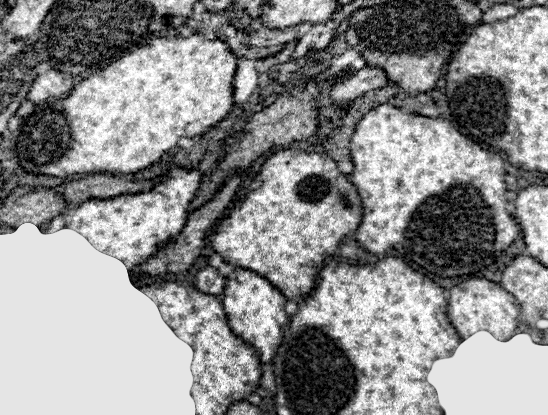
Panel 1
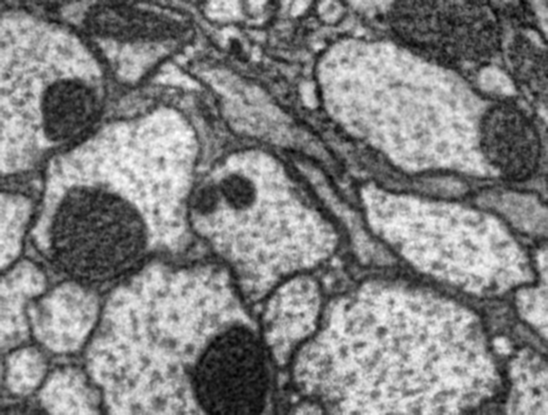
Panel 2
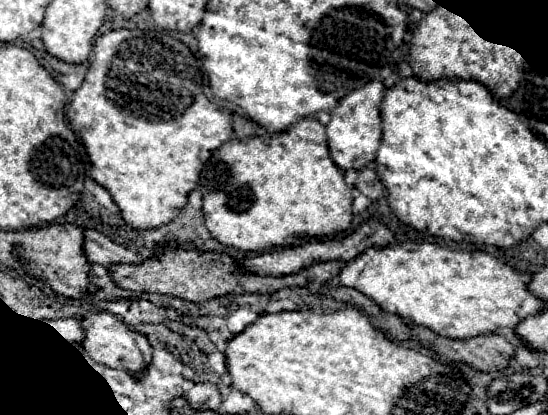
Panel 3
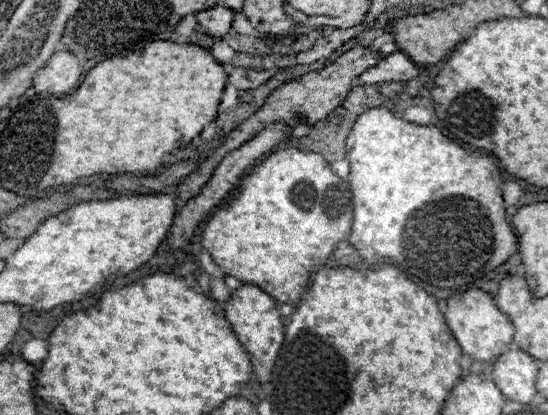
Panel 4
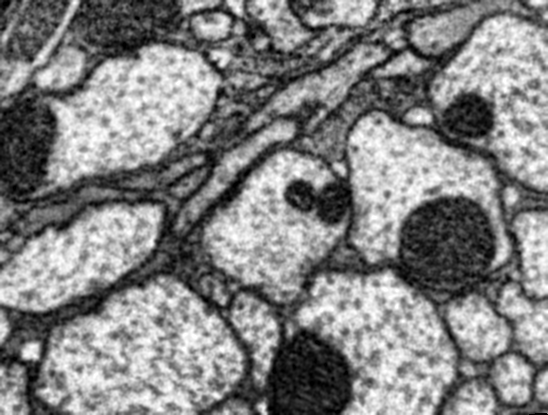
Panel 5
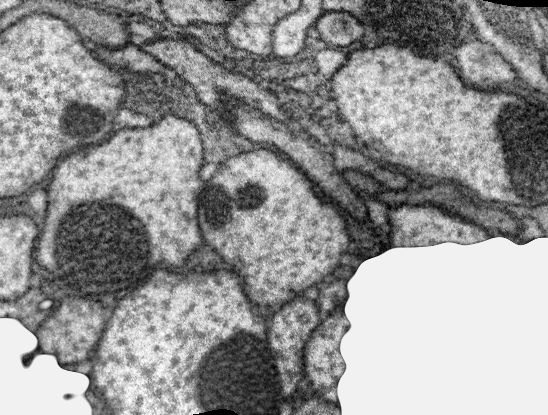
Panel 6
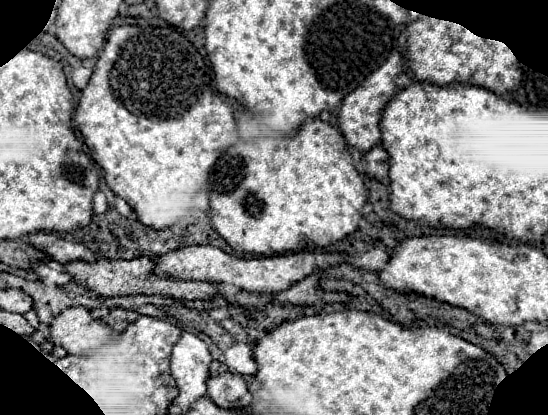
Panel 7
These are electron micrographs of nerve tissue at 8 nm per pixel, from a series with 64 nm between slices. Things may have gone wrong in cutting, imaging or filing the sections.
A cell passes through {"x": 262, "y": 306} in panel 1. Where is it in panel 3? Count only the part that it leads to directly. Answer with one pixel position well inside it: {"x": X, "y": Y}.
{"x": 354, "y": 131}

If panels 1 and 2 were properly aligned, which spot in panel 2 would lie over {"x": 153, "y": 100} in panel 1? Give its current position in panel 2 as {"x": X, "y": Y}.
{"x": 394, "y": 100}

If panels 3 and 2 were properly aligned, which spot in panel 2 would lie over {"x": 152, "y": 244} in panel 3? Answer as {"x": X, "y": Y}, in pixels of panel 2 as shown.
{"x": 198, "y": 105}

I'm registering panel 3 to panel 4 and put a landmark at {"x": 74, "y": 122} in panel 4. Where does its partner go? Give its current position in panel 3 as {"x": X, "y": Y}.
{"x": 382, "y": 396}

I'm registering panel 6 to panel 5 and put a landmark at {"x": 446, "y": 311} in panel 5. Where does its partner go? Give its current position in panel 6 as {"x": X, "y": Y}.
{"x": 101, "y": 311}

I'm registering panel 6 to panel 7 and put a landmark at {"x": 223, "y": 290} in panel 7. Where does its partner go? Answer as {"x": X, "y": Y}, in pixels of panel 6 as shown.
{"x": 278, "y": 111}

